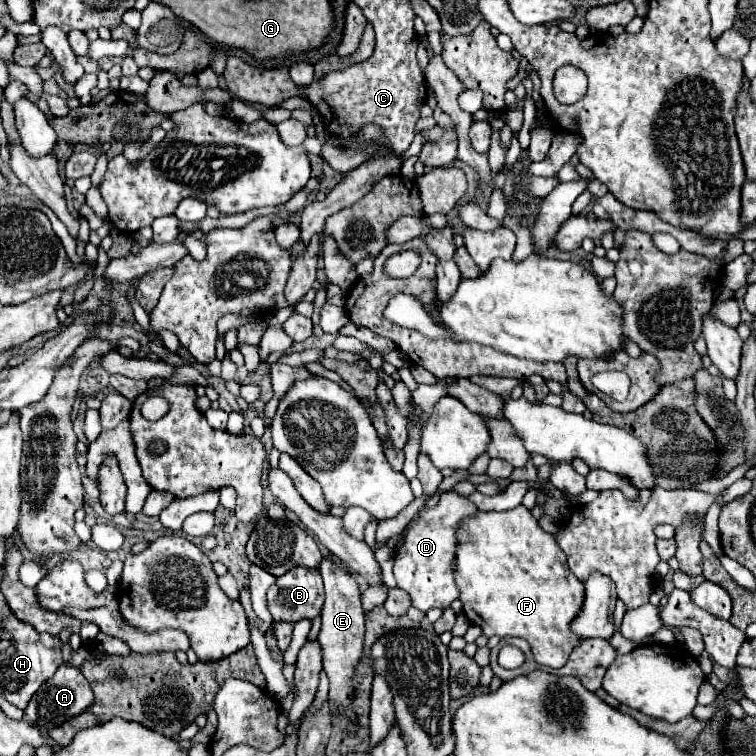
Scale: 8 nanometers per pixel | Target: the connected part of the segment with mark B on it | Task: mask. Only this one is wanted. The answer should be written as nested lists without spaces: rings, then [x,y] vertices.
[[[296,566],[288,570],[284,576],[276,580],[272,590],[268,592],[268,608],[272,618],[286,618],[288,622],[298,622],[298,620],[312,620],[320,614],[322,610],[322,576],[318,574],[316,568],[302,568]]]

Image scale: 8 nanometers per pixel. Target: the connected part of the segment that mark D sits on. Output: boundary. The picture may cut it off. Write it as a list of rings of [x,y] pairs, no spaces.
[[[454,490],[444,492],[438,506],[430,510],[422,510],[422,518],[408,530],[404,544],[398,548],[394,556],[394,576],[398,588],[406,590],[412,598],[412,606],[426,612],[430,608],[448,608],[454,600],[460,598],[460,590],[454,582],[452,562],[454,562],[454,530],[458,522],[474,514],[476,506],[458,496]]]

